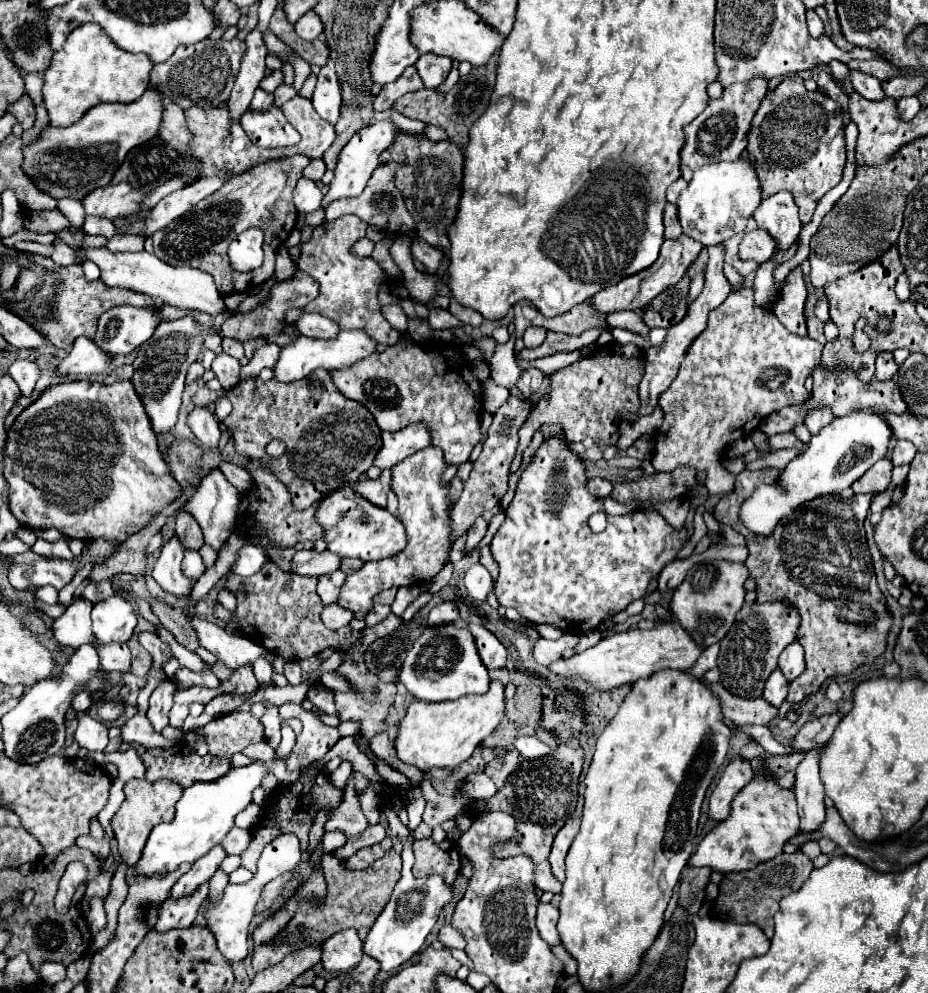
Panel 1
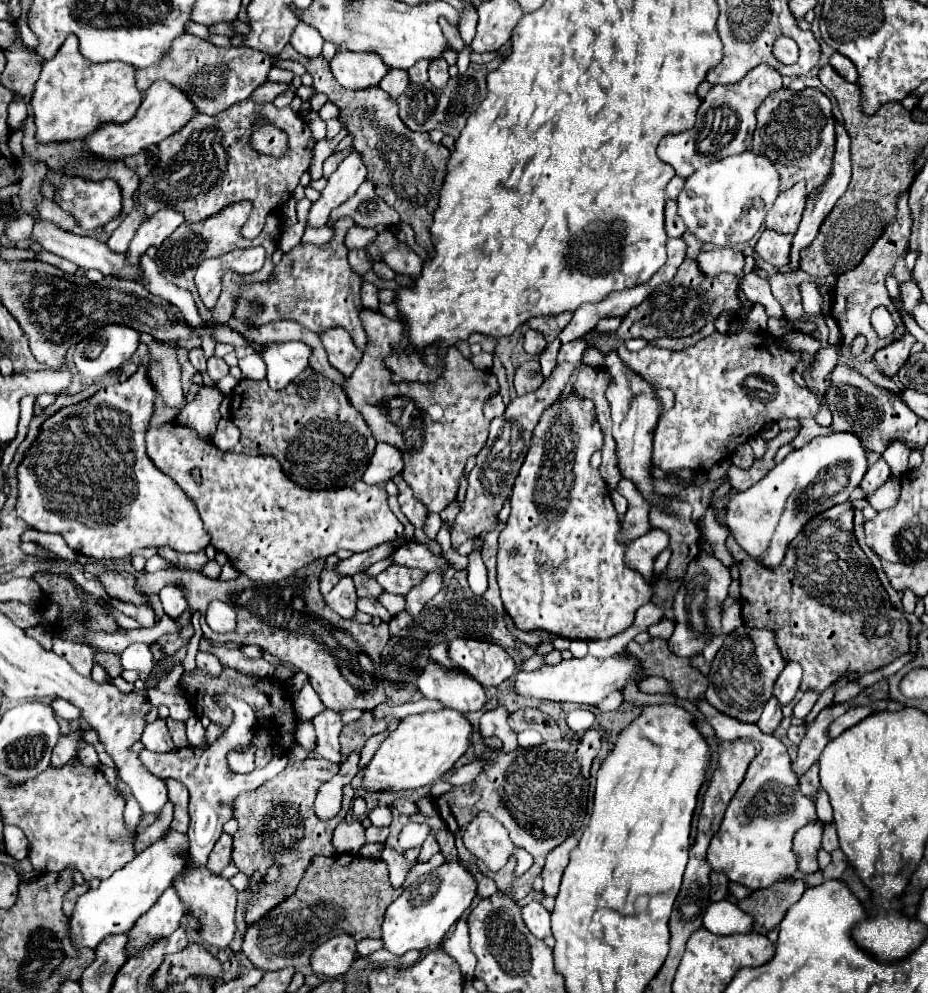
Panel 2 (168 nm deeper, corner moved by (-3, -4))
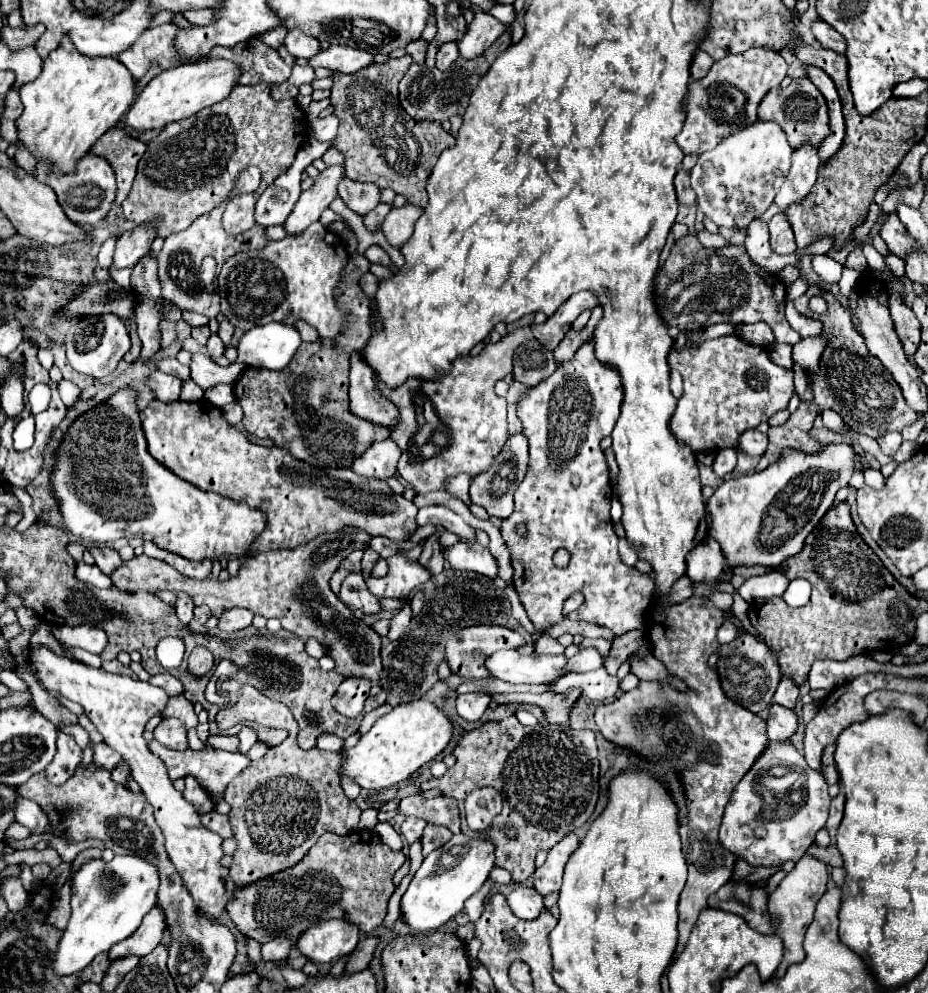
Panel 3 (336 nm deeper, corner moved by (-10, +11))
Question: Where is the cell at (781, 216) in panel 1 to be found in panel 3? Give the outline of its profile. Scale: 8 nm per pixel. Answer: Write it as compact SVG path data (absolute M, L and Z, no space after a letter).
M804 143L802 147L794 149L790 173L782 183L782 189L776 195L774 203L784 211L786 205L802 201L802 197L806 197L806 193L810 193L810 189L814 187L818 167L820 167L820 157L814 145Z

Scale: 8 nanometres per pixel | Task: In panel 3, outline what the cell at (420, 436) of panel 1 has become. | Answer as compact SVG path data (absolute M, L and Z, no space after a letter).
M392 439L376 441L360 457L354 459L350 469L362 477L388 479L396 473L398 459L400 459L400 449Z

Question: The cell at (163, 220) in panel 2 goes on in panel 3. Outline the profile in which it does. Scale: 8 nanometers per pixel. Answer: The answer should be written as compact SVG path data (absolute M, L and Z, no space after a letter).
M136 227L134 231L120 235L116 241L112 265L116 269L134 267L134 261L138 261L138 257L142 257L142 253L150 251L150 243L154 237L156 237L154 227Z

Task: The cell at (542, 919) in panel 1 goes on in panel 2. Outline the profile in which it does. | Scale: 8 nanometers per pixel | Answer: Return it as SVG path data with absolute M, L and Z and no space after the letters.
M529 902L523 906L523 920L527 928L537 936L537 938L547 938L551 936L551 912L543 908L541 902Z

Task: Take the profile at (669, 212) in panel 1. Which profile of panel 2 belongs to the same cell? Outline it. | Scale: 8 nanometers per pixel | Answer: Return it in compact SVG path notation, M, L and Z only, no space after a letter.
M667 200L665 204L665 232L669 238L681 238L685 234L685 224L681 220L681 216L677 214L677 202L675 200Z

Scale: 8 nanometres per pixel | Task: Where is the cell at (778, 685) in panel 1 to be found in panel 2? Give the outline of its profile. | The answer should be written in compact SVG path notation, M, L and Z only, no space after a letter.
M771 696L769 702L765 704L763 714L761 714L761 718L759 718L757 724L759 724L759 728L761 728L765 734L773 734L775 728L779 726L779 722L781 722L781 718L783 718L781 706L779 706L779 702L775 700L775 696Z

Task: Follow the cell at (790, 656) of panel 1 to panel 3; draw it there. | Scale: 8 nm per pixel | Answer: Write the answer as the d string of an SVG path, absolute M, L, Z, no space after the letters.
M782 677L776 693L774 693L774 701L782 707L788 707L788 709L794 709L796 707L796 699L798 699L798 687L788 679L788 677Z

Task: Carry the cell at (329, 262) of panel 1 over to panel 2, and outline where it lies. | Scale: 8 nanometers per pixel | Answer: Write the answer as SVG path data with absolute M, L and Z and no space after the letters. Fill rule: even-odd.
M349 216L337 220L333 224L333 238L327 244L321 246L295 246L291 252L283 254L281 262L275 266L275 280L273 282L255 282L249 284L233 310L233 316L239 320L247 320L253 326L267 324L271 320L293 320L303 324L305 328L313 332L321 332L331 326L345 328L357 348L367 348L367 332L361 322L363 304L359 298L359 290L363 284L363 278L357 276L349 262L347 262L347 246L345 246L345 234L349 228L355 226L355 220ZM289 264L293 264L293 270L289 270Z

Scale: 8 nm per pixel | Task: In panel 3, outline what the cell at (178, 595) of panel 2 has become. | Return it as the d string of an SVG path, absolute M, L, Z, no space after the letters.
M178 593L178 601L176 601L176 615L178 619L188 625L192 621L192 609L194 609L194 603L184 595L184 593Z

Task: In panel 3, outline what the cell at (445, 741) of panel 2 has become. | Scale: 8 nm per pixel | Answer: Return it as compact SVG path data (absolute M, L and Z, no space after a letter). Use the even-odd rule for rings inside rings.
M424 699L400 703L388 715L380 717L354 747L342 751L344 765L338 769L338 773L340 777L350 777L364 791L388 789L408 779L416 769L442 753L450 739L452 721L434 703ZM390 761L396 761L396 765L390 765Z

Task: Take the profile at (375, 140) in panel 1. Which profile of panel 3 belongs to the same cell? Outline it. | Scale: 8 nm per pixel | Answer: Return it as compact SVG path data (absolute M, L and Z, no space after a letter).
M326 167L316 179L312 189L302 191L298 203L294 205L292 213L284 221L286 235L300 235L310 223L318 221L324 209L338 195L338 181L344 179L344 167Z

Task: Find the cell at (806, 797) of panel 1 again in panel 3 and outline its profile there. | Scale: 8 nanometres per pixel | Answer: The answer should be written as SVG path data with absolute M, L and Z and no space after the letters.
M804 855L792 873L788 873L782 883L778 885L778 889L770 895L770 903L768 909L772 915L776 915L780 919L776 933L780 935L782 943L784 943L784 959L782 965L776 969L774 977L784 977L786 969L794 963L800 963L804 959L804 949L802 949L802 941L804 941L804 933L808 929L808 925L812 923L814 911L816 911L816 903L820 901L820 897L826 893L826 881L828 881L828 869L822 861Z

